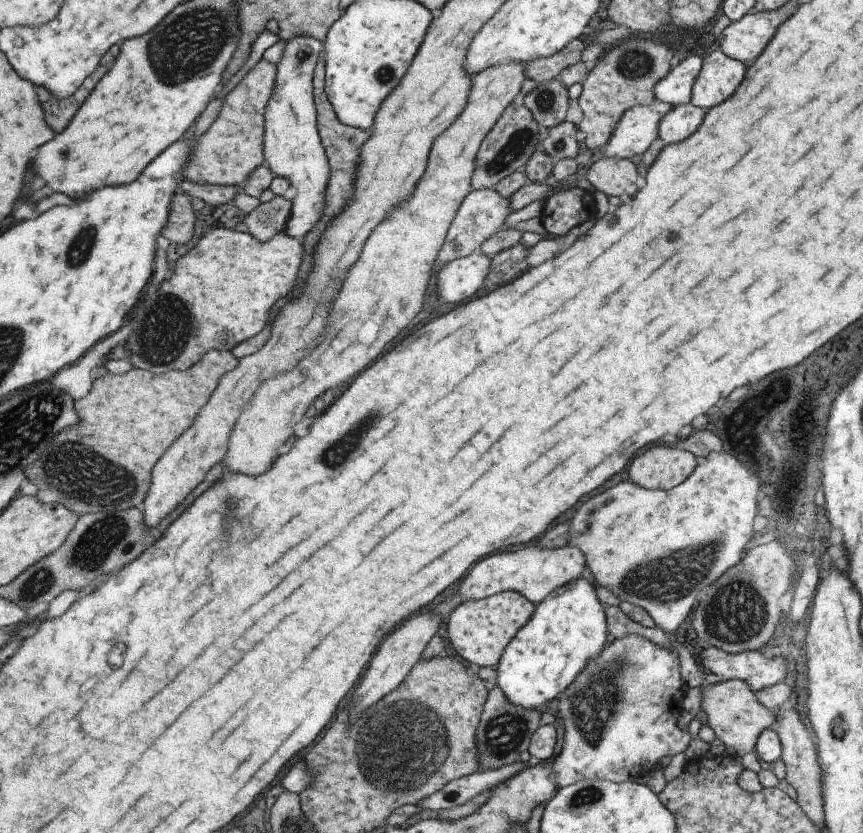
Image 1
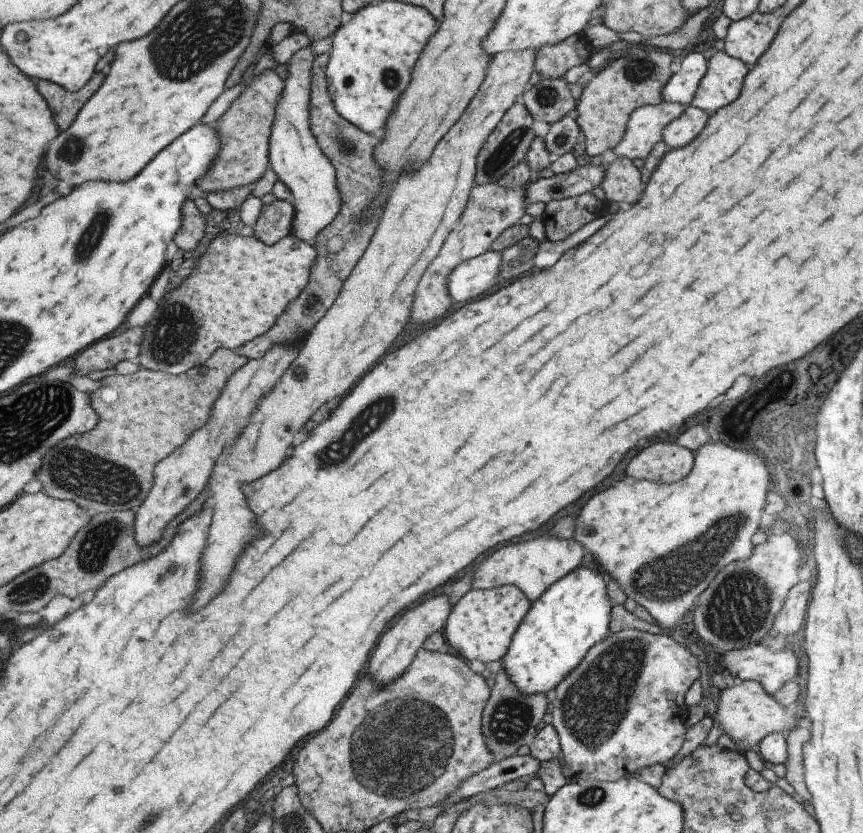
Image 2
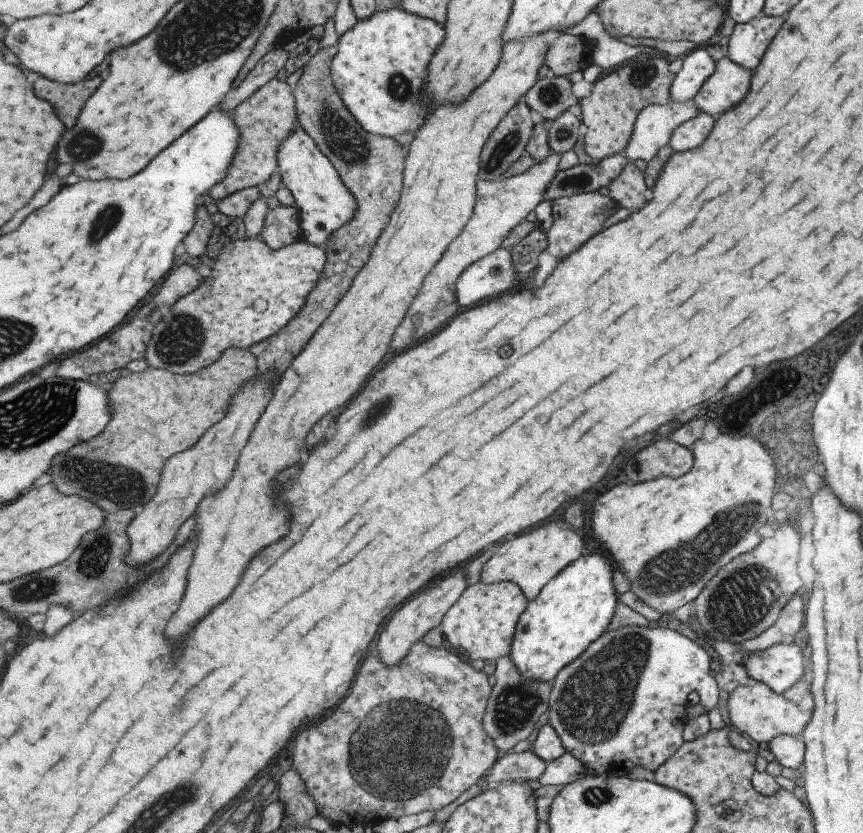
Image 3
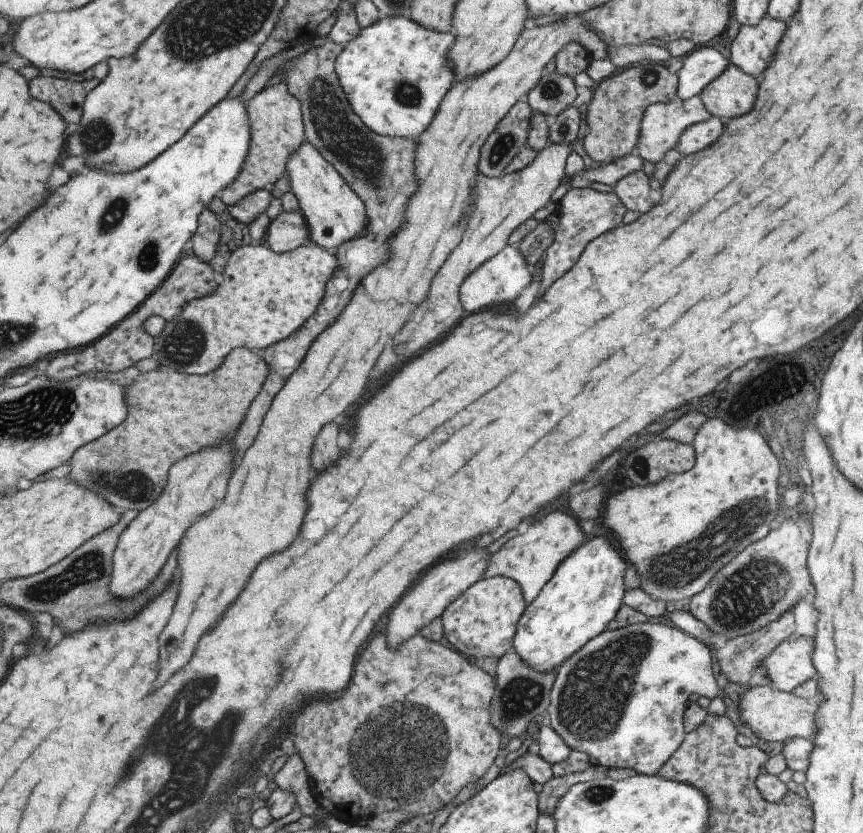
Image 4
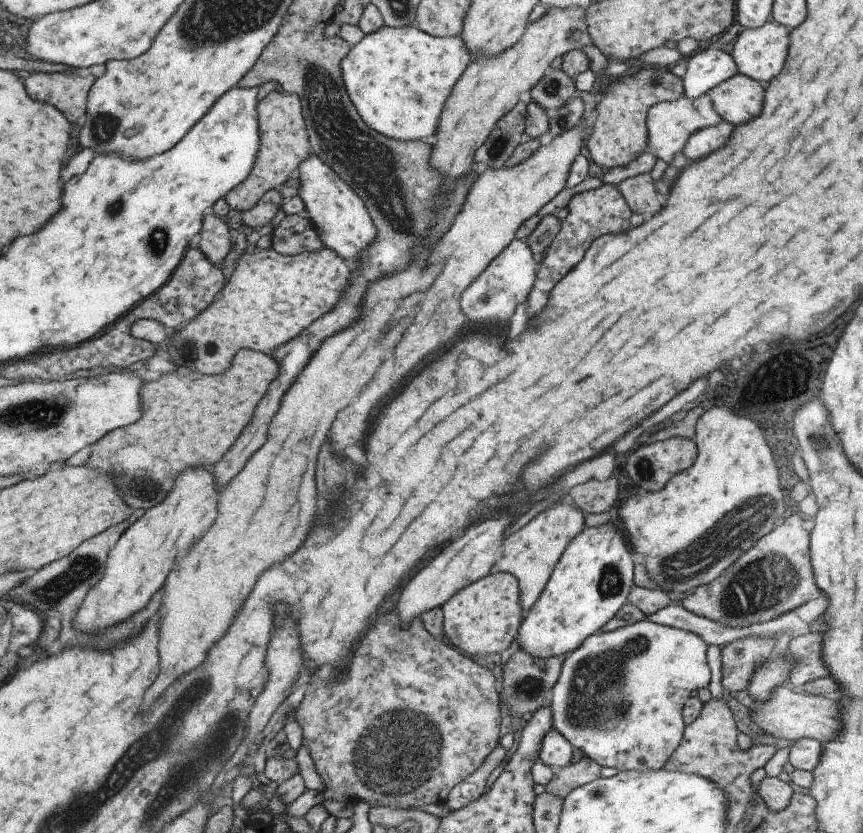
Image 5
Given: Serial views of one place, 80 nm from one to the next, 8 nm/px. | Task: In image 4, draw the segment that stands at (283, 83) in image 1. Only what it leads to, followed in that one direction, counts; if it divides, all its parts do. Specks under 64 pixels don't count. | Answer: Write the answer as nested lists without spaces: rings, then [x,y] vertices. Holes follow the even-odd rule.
[[[301,142],[301,148],[297,148],[293,156],[289,156],[285,171],[289,178],[290,192],[295,196],[300,207],[299,212],[304,217],[309,238],[317,247],[334,255],[341,244],[363,236],[365,226],[368,225],[363,202],[309,142]]]

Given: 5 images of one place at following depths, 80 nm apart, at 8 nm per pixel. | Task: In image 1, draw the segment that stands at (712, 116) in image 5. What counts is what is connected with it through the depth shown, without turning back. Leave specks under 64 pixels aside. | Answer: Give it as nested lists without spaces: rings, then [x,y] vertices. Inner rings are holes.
[[[653,99],[649,104],[624,110],[606,143],[600,148],[602,156],[629,159],[643,154],[658,137],[658,122],[671,107]]]

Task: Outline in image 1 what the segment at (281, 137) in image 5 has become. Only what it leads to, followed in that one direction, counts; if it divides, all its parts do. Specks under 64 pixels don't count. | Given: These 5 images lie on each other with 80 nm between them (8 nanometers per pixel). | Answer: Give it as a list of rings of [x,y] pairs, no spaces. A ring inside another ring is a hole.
[[[262,57],[259,61],[251,68],[242,78],[239,80],[231,90],[227,92],[227,94],[222,98],[221,108],[217,114],[217,117],[213,120],[210,126],[205,130],[198,138],[194,140],[192,144],[192,153],[189,153],[188,161],[184,164],[182,168],[182,178],[187,180],[192,180],[196,183],[201,184],[210,184],[210,185],[241,185],[241,182],[245,180],[245,177],[256,167],[263,164],[262,158],[262,134],[263,134],[263,122],[264,117],[262,116],[262,112],[264,111],[264,106],[267,104],[268,96],[273,88],[274,76],[276,71],[276,66],[273,63],[269,63],[267,60],[264,60]]]

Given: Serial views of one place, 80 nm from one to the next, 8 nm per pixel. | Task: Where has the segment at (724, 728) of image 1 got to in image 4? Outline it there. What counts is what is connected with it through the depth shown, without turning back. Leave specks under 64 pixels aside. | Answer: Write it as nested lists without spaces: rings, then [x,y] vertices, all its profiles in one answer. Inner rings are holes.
[[[772,683],[767,686],[753,686],[743,692],[743,697],[739,696],[739,720],[753,732],[757,738],[769,741],[783,741],[789,738],[801,737],[803,739],[812,739],[817,728],[817,708],[819,700],[809,701],[802,697],[795,696],[789,692],[779,690]]]

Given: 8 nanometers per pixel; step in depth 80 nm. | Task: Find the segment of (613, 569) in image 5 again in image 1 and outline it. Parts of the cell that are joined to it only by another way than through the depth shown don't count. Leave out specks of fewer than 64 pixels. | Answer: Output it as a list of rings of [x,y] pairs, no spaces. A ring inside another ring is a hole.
[[[584,575],[553,589],[537,603],[531,618],[501,652],[495,684],[515,707],[543,710],[544,704],[557,698],[606,644],[605,613],[595,596],[595,584]]]

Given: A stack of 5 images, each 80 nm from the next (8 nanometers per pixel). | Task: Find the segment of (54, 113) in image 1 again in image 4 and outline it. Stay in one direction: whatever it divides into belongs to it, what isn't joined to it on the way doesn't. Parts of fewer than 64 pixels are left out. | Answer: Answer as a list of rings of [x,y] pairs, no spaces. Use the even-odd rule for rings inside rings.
[[[42,73],[30,81],[30,90],[37,99],[53,104],[53,108],[58,113],[61,112],[61,116],[65,116],[69,124],[79,124],[88,94],[97,88],[101,81],[94,76],[88,81],[77,82]]]

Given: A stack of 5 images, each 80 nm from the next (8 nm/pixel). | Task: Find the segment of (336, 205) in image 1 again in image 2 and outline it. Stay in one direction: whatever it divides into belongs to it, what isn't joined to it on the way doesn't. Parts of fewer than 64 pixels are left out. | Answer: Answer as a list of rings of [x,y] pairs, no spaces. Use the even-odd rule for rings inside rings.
[[[327,52],[317,55],[310,70],[310,131],[316,137],[321,152],[333,165],[341,206],[336,217],[331,219],[331,224],[327,224],[325,230],[320,230],[318,235],[315,235],[312,247],[316,252],[316,258],[310,266],[305,288],[301,289],[288,307],[284,308],[269,330],[235,350],[246,359],[260,359],[272,344],[287,343],[284,341],[301,338],[301,332],[303,336],[307,336],[312,326],[331,306],[340,291],[340,286],[363,254],[389,196],[390,191],[385,191],[384,185],[380,184],[381,168],[374,163],[372,157],[373,147],[380,143],[380,136],[363,132],[335,112],[326,83],[327,59]],[[377,197],[380,198],[380,206],[373,207],[372,200]]]

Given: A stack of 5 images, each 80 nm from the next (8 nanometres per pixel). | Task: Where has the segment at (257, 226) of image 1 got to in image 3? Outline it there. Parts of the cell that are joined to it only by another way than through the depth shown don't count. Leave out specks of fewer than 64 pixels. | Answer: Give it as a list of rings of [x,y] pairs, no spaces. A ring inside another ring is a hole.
[[[278,205],[268,210],[260,235],[263,243],[273,250],[279,250],[301,238],[296,208]]]

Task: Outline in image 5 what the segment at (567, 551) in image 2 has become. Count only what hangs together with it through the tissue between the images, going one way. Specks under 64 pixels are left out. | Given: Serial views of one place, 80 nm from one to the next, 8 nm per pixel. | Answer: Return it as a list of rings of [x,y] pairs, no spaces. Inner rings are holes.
[[[565,499],[534,516],[502,542],[500,557],[491,566],[490,574],[508,573],[517,580],[523,614],[537,601],[561,554],[583,528],[583,516],[579,508]]]

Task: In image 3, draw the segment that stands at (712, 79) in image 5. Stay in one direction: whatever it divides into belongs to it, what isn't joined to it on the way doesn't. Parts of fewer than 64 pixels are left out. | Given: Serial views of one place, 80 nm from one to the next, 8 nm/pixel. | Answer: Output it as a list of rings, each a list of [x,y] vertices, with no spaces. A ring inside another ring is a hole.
[[[696,47],[686,53],[681,70],[674,74],[669,86],[669,99],[674,102],[687,102],[697,94],[701,84],[713,74],[715,61],[705,49]]]

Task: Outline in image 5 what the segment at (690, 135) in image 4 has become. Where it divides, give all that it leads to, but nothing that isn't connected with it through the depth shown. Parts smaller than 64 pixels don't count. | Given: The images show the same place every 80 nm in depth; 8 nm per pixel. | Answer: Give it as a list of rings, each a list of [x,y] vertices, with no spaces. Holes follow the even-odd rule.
[[[720,121],[714,126],[709,126],[709,128],[695,130],[689,136],[689,140],[685,142],[681,153],[687,160],[697,160],[697,158],[707,156],[709,152],[713,152],[713,150],[717,150],[717,148],[723,146],[723,142],[729,138],[731,126],[733,125]]]

